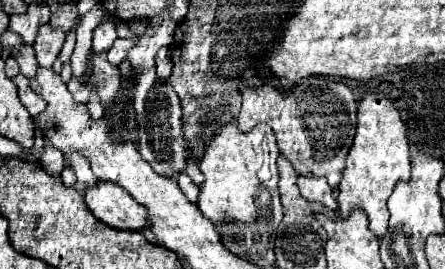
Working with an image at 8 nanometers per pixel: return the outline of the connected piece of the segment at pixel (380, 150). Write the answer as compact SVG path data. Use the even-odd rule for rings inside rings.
M368 93L358 105L358 131L354 137L354 145L348 153L346 169L338 189L340 217L346 219L352 209L362 209L368 215L370 231L376 237L382 237L388 231L388 219L390 219L386 199L390 197L398 181L408 181L410 177L412 173L410 173L408 139L400 113L386 97L378 93Z

